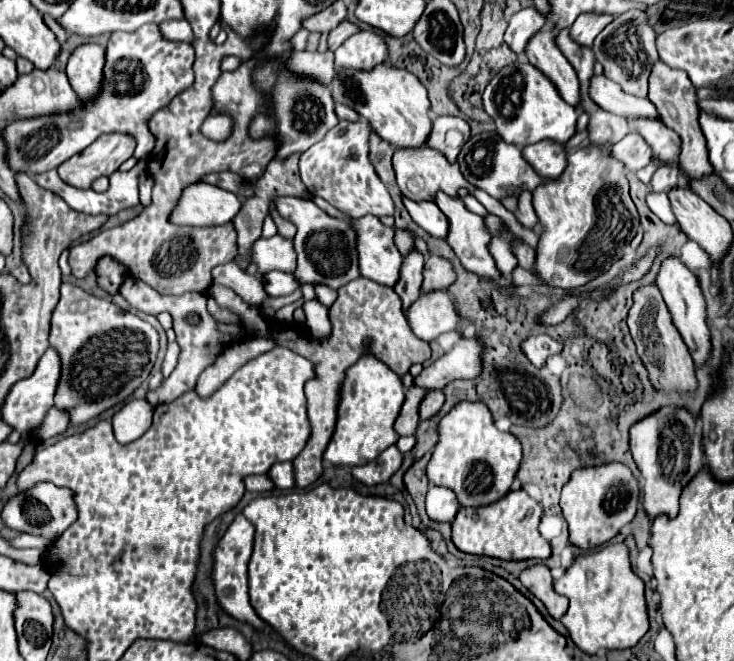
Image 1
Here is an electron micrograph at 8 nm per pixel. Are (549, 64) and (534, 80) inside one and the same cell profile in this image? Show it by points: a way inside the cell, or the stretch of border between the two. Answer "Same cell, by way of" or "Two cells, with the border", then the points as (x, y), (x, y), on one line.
Two cells, with the border (523, 59), (541, 70), (558, 88), (558, 93), (561, 94), (563, 100), (568, 102), (568, 105), (576, 107)

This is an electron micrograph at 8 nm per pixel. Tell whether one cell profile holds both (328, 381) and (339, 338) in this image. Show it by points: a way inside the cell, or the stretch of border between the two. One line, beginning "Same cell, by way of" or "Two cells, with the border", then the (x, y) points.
Same cell, by way of (337, 373)

